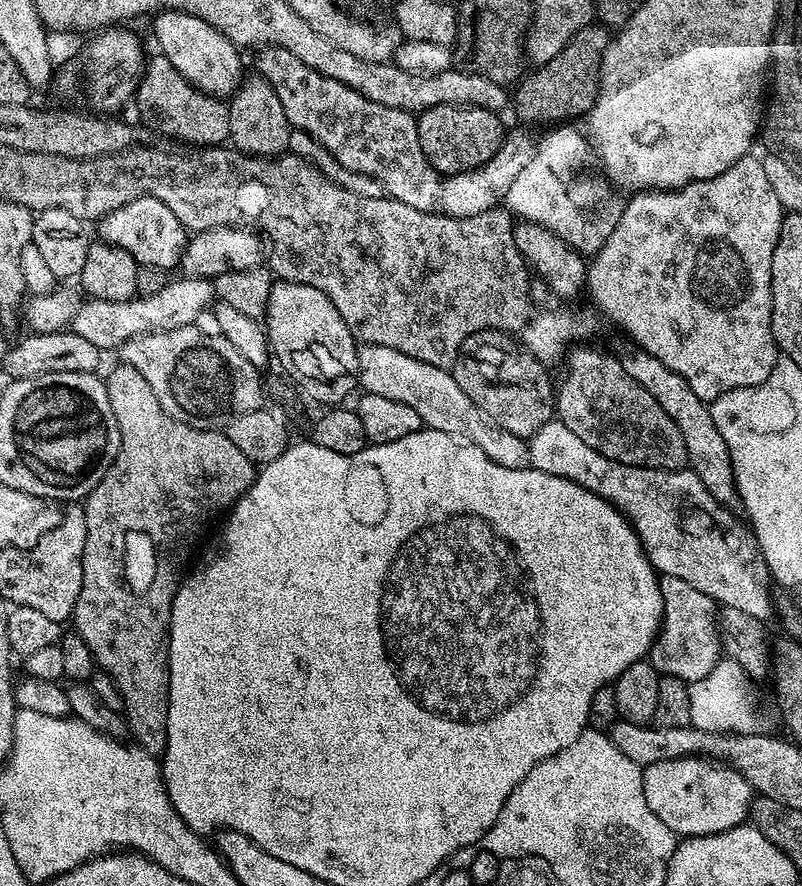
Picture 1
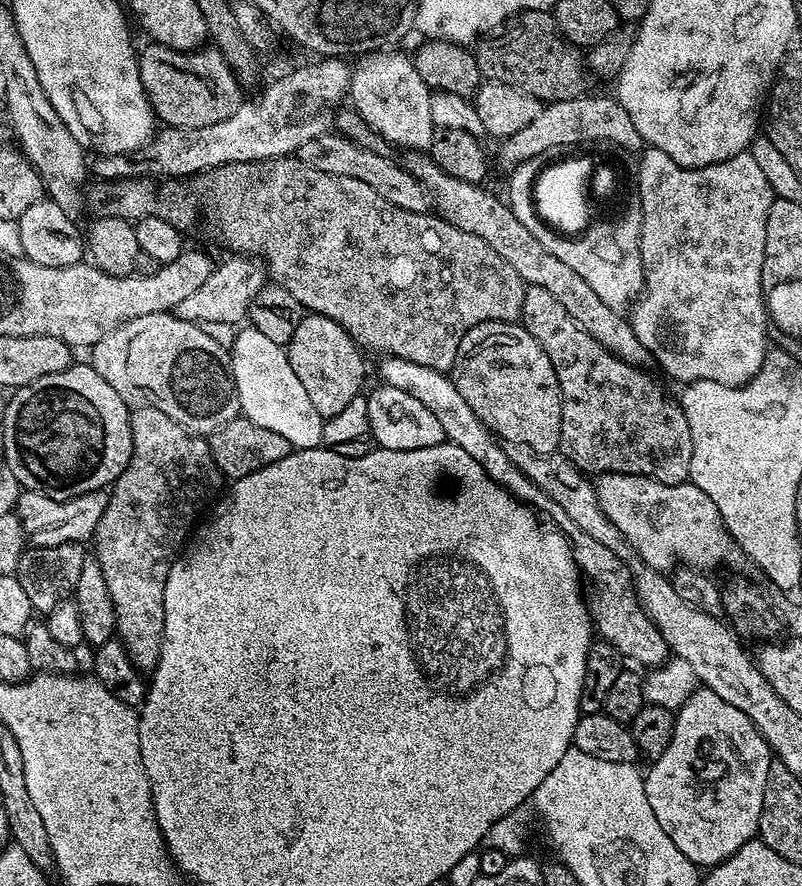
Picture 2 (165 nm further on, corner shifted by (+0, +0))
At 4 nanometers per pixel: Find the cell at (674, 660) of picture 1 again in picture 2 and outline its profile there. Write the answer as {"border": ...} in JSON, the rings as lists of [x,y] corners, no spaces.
{"border":[[[388,356],[380,364],[380,372],[383,383],[394,386],[398,390],[406,390],[434,418],[438,418],[438,423],[442,426],[445,437],[451,443],[457,444],[474,462],[486,470],[486,474],[491,480],[496,481],[500,487],[505,488],[510,495],[516,497],[522,504],[531,506],[537,513],[549,516],[553,520],[555,527],[563,532],[568,538],[569,544],[572,545],[572,557],[576,560],[576,567],[582,573],[585,581],[593,580],[596,583],[596,593],[590,599],[590,611],[594,617],[595,629],[600,632],[607,643],[612,644],[624,657],[625,661],[636,664],[648,664],[647,666],[659,666],[669,659],[670,649],[668,643],[662,638],[660,631],[654,626],[652,619],[644,613],[644,607],[641,606],[639,598],[636,596],[636,585],[630,579],[630,573],[627,563],[616,559],[614,550],[602,546],[598,538],[590,538],[558,502],[554,502],[536,483],[526,474],[514,461],[509,458],[505,447],[498,443],[497,437],[485,427],[484,423],[470,410],[466,398],[458,394],[456,385],[445,373],[434,370],[430,366],[418,366],[418,362],[403,360],[397,356]]]}

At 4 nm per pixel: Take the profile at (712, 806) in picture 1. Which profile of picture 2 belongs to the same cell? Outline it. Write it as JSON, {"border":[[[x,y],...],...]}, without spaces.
{"border":[[[703,686],[680,705],[675,713],[674,734],[661,756],[651,761],[652,769],[644,776],[646,798],[654,818],[672,839],[674,846],[686,854],[691,864],[715,866],[733,856],[742,845],[757,835],[762,814],[762,798],[769,788],[768,771],[774,763],[774,753],[766,738],[738,706],[730,706],[714,690]]]}

